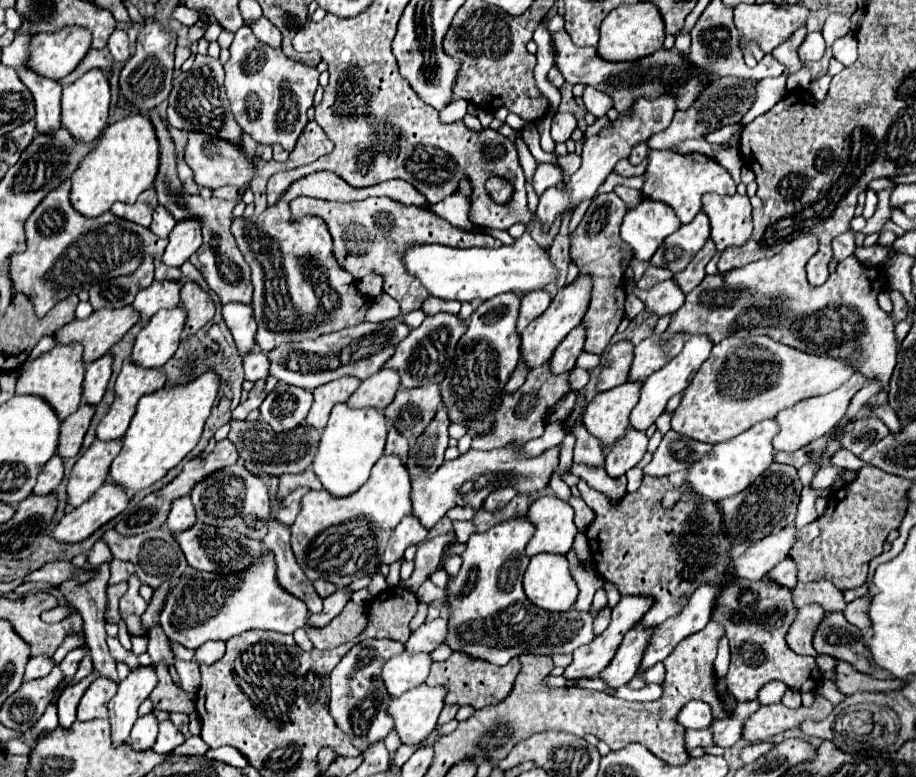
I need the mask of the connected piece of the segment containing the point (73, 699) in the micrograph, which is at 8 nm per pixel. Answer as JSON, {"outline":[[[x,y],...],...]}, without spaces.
{"outline":[[[93,670],[87,678],[83,678],[83,680],[77,682],[77,684],[67,686],[67,688],[61,692],[61,696],[59,696],[59,700],[57,700],[59,726],[61,726],[61,728],[71,728],[71,724],[75,722],[77,704],[79,704],[81,696],[85,694],[85,690],[89,688],[89,684],[91,684],[95,678],[99,678],[99,674],[95,674],[95,670]]]}

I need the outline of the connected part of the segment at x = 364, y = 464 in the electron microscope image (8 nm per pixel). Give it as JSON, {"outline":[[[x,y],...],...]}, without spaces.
{"outline":[[[339,402],[331,410],[331,418],[321,434],[319,450],[313,460],[313,470],[323,482],[323,488],[333,496],[347,496],[359,490],[371,476],[371,468],[383,456],[387,438],[387,418],[373,408],[349,408]]]}

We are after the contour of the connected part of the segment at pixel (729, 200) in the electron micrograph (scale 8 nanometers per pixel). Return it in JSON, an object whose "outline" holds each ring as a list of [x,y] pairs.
{"outline":[[[705,194],[703,212],[711,220],[711,238],[719,252],[727,246],[739,246],[751,238],[751,204],[747,196]]]}

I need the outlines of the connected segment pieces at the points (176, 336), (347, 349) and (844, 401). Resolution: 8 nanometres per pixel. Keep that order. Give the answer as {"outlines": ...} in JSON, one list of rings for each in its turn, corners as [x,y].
{"outlines":[[[[183,306],[159,310],[137,334],[131,360],[145,368],[161,368],[179,348],[185,322],[187,312]]],[[[391,318],[385,322],[361,322],[359,326],[351,326],[347,330],[331,332],[317,340],[289,342],[271,350],[267,356],[271,360],[269,374],[281,382],[301,386],[301,388],[317,388],[341,376],[357,376],[361,380],[379,372],[385,362],[395,354],[397,344],[411,332],[411,328],[401,318]]],[[[855,372],[843,386],[823,394],[823,396],[815,396],[815,398],[805,398],[803,402],[797,402],[795,406],[783,410],[777,414],[777,422],[781,424],[781,432],[775,436],[773,440],[773,446],[775,450],[785,450],[785,452],[793,452],[797,448],[803,448],[805,444],[809,444],[811,440],[831,432],[835,428],[835,424],[847,414],[847,406],[849,406],[849,400],[853,398],[853,394],[857,390],[863,388],[863,384],[867,382],[867,378],[863,378],[863,374]]]]}

